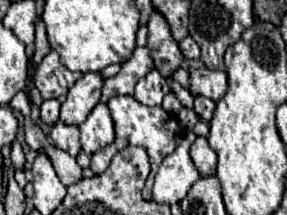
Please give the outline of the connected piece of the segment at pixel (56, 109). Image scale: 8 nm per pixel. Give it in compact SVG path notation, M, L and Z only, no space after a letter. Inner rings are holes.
M48 99L40 105L40 119L46 125L54 125L58 121L58 113L60 113L60 103L56 99Z

